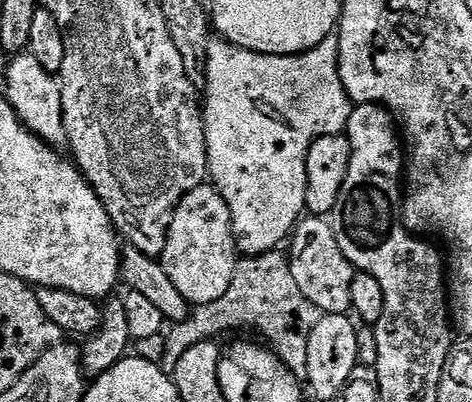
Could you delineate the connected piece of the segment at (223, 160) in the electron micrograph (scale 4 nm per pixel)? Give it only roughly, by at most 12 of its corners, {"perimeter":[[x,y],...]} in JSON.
{"perimeter":[[338,37],[299,56],[211,39],[209,179],[246,256],[306,212],[345,133]]}

